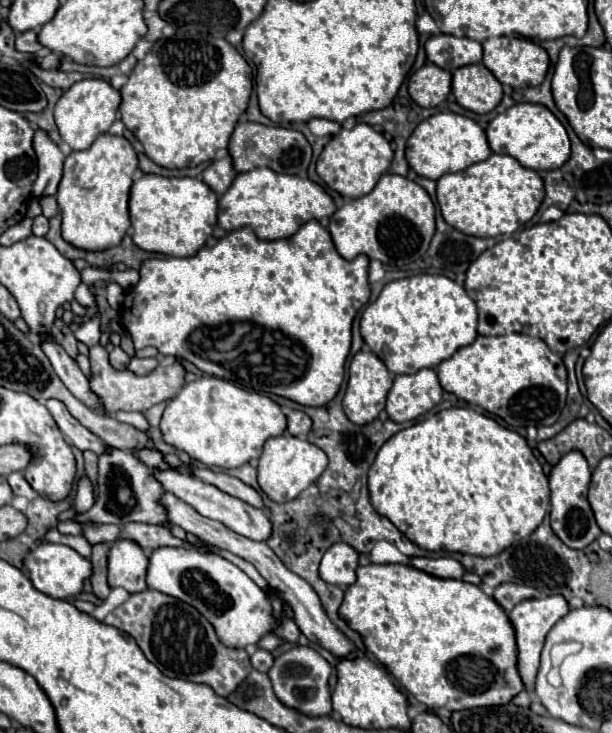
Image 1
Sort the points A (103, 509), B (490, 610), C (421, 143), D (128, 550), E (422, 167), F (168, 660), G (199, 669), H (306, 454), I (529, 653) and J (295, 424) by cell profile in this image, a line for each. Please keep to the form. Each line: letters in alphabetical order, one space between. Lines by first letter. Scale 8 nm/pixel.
A
B
C E
D
F G
H
I
J

